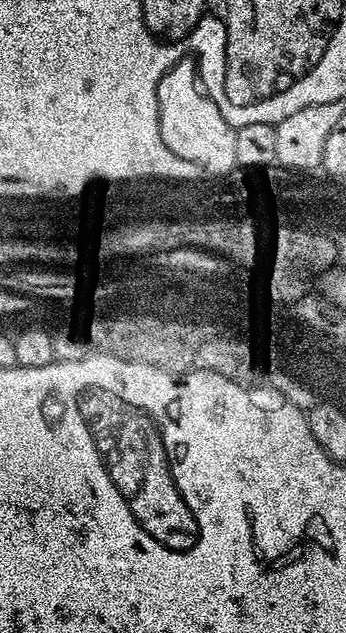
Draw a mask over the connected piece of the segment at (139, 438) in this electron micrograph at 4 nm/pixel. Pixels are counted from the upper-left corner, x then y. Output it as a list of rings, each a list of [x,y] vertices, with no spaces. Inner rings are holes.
[[[103,392],[85,397],[82,410],[83,406],[83,425],[92,433],[110,480],[126,500],[140,527],[172,550],[190,549],[198,533],[196,521],[174,484],[172,469],[168,466],[168,453],[152,419],[135,406],[127,406],[119,398]]]

